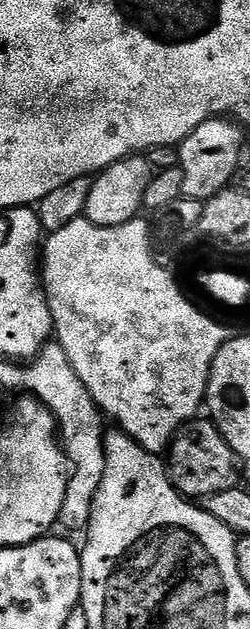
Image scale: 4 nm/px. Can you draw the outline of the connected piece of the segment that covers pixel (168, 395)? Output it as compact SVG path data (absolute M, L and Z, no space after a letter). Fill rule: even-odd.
M87 218L77 221L69 221L65 229L57 229L46 236L41 247L41 278L43 280L43 291L47 294L47 304L51 310L51 325L54 338L65 349L65 357L69 357L69 365L81 377L85 389L93 397L93 401L98 405L108 420L111 419L118 430L124 431L130 439L137 441L146 451L163 453L170 448L175 436L186 423L192 422L200 414L207 398L207 382L211 379L211 366L217 357L219 350L226 345L225 333L203 319L202 315L196 315L187 303L180 299L179 292L172 286L171 279L164 275L164 264L155 260L155 255L151 252L151 231L142 223L142 218L131 219L125 225L116 227L102 227L93 225Z

